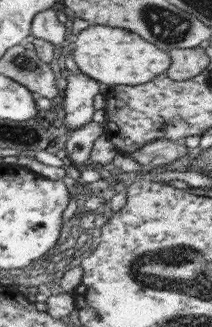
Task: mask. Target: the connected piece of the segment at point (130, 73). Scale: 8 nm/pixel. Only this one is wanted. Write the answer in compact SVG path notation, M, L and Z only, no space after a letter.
M92 25L78 33L73 37L72 49L80 71L110 87L148 83L171 64L169 52L158 49L137 33L104 25Z

